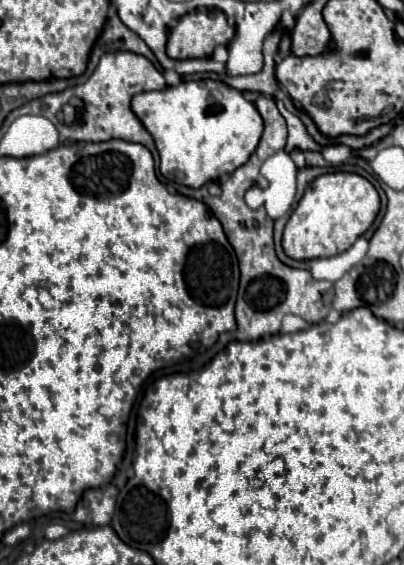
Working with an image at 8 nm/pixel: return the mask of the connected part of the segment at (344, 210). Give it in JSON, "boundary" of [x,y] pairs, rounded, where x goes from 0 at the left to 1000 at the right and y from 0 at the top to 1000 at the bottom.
{"boundary":[[[809,306],[755,335],[735,370],[720,377],[700,409],[700,444],[735,462],[829,455],[859,444],[889,416],[928,391],[938,373],[933,335],[884,306]]]}

